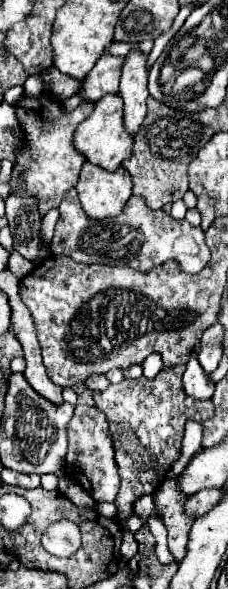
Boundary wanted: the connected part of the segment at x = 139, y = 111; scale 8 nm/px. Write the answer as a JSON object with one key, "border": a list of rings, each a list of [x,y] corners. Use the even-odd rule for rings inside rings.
{"border":[[[130,52],[126,56],[126,66],[122,68],[122,78],[120,78],[120,98],[124,100],[124,128],[130,136],[136,136],[144,116],[146,116],[146,98],[148,98],[148,88],[146,88],[146,54],[142,52]]]}

